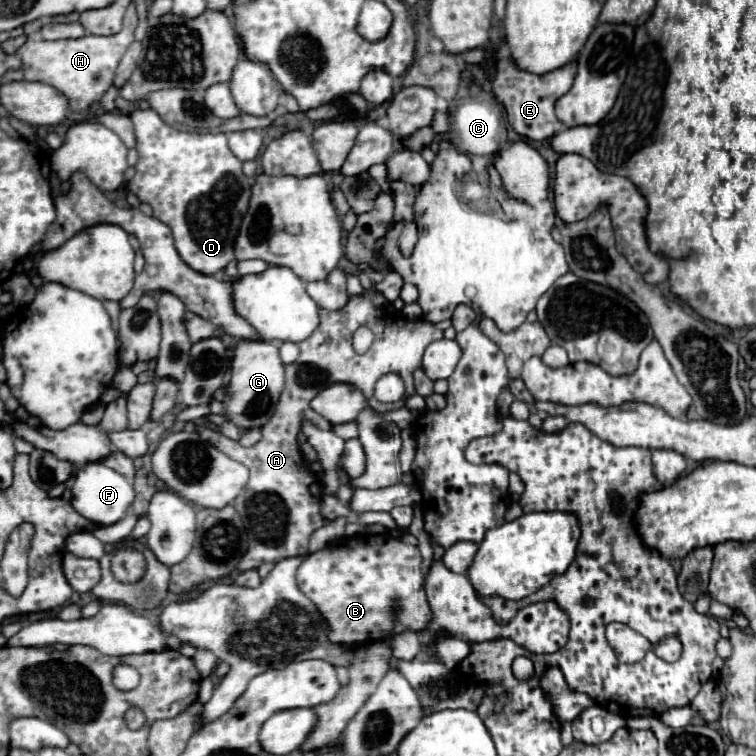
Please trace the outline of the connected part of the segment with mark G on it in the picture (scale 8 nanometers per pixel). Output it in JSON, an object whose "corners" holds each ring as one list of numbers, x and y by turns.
{"corners":[[276,341,238,343,232,361,232,375,224,397,226,417,242,431,262,429,274,415,280,395,284,391,284,365,278,355]]}

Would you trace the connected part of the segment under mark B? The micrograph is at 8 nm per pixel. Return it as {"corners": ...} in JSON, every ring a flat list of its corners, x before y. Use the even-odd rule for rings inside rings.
{"corners":[[384,533,384,535,354,535,340,541,330,543,328,547,312,553,300,567,298,567,298,587,300,591,316,605,322,617,328,623,328,639,342,647,366,645,380,641,384,635,397,635,406,629,422,631,430,621,432,612,428,605,424,584,425,579,420,573,422,558,418,547,406,545,404,541],[398,605,401,612,392,616,392,606]]}

